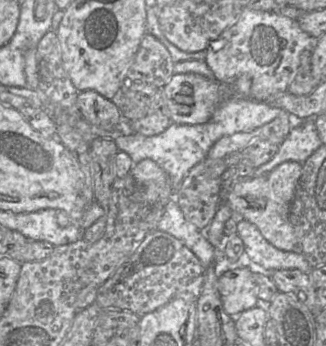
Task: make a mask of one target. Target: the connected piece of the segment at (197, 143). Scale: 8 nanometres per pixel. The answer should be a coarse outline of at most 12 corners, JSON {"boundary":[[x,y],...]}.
{"boundary":[[224,96],[206,123],[156,136],[123,134],[134,164],[156,162],[175,197],[217,140],[252,132],[286,111]]}

